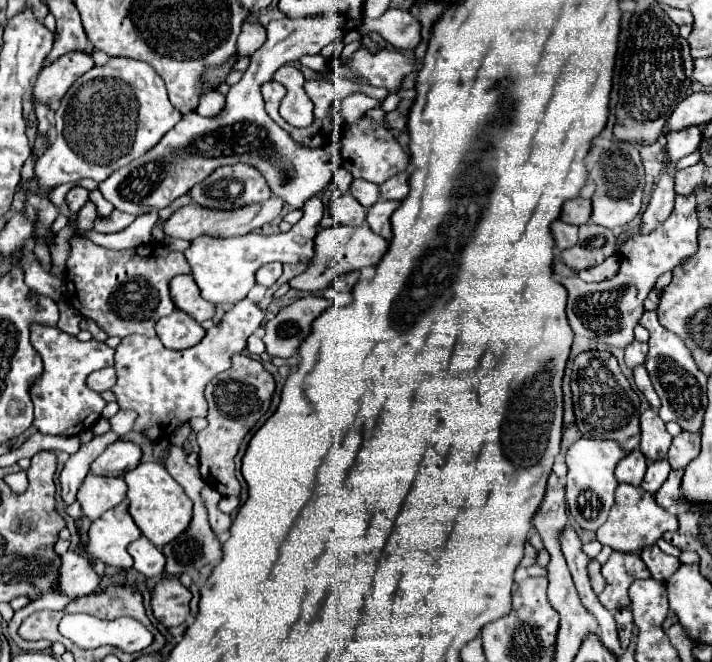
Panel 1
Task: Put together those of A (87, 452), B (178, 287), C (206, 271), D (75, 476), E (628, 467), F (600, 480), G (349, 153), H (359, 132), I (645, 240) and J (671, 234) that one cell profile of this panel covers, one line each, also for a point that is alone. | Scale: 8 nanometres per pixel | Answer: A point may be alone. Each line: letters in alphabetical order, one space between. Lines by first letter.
A D
B
C
E
F
G H
I J

